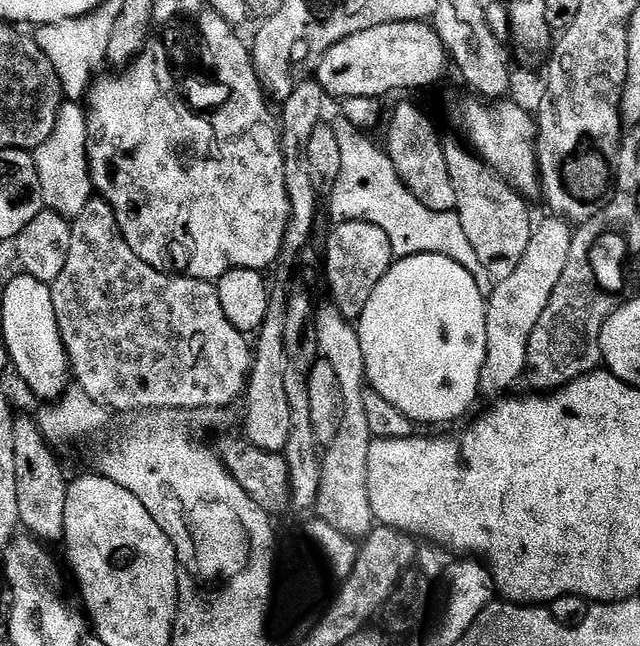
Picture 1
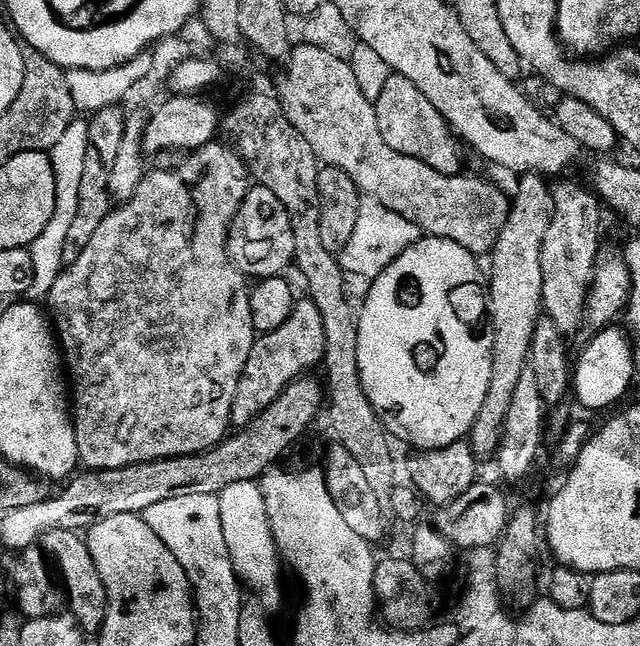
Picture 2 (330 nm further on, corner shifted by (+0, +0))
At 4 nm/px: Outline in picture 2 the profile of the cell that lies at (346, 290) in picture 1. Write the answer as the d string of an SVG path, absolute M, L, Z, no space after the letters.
M310 298L297 299L292 316L286 318L276 332L257 335L254 350L250 350L250 358L246 362L246 370L242 370L242 378L238 382L238 394L234 394L231 427L236 430L244 428L255 416L261 416L270 402L277 400L289 384L311 373L311 368L319 369L327 349L328 335L320 307Z

